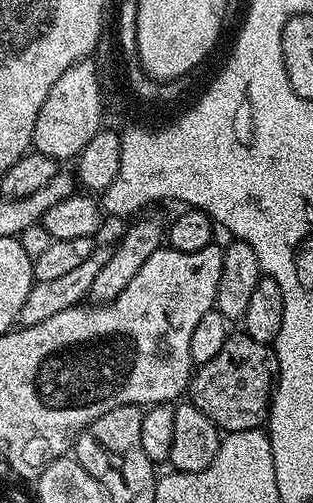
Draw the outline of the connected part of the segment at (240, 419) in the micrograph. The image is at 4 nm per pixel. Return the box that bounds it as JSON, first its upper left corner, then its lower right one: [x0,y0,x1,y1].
[188,335,277,433]

